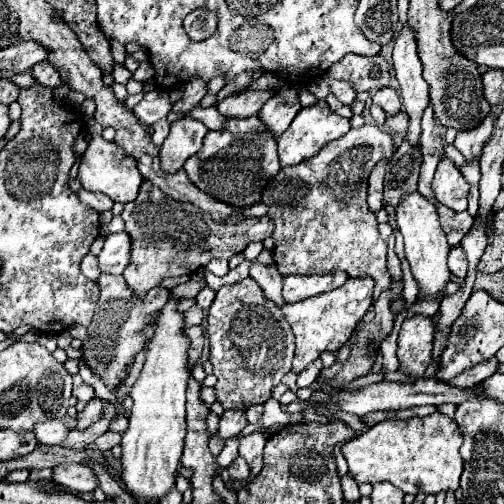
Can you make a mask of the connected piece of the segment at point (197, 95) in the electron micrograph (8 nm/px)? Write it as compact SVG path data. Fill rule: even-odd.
M204 80L184 82L184 94L182 94L182 98L174 104L172 110L186 114L186 112L192 110L194 106L198 106L198 102L204 98L206 90L208 90L208 82L204 82Z

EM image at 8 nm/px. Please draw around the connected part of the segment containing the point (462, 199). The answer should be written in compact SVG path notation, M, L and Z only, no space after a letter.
M448 158L440 160L434 180L432 180L432 190L438 198L438 202L448 206L450 210L454 210L454 212L466 210L466 206L468 206L466 198L468 198L470 184L462 176L462 172L454 166L452 160L448 160Z

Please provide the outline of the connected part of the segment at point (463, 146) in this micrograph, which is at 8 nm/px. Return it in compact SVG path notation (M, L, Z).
M494 114L484 118L484 122L480 126L472 128L470 132L458 132L458 136L454 140L456 150L460 150L466 160L480 158L484 144L490 140L492 128L494 128Z

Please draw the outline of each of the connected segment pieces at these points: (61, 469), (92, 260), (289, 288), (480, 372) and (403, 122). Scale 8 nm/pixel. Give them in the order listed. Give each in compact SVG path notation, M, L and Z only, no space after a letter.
M60 464L56 466L52 480L76 492L94 492L98 488L98 478L94 470L84 464Z
M92 254L84 256L84 260L82 260L82 272L84 272L84 276L88 276L90 280L98 280L98 276L102 274L100 268L98 268L98 258L92 256Z
M332 272L332 274L322 274L322 276L286 276L284 288L282 288L282 298L288 304L300 302L310 296L318 296L322 292L336 290L348 278L350 276L344 272Z
M492 358L492 360L484 360L484 362L476 364L476 366L472 366L472 368L464 370L462 374L454 376L454 378L452 378L452 380L448 380L446 384L456 386L456 388L462 388L462 390L464 390L464 388L472 388L472 386L476 386L476 384L480 384L480 382L488 380L488 376L496 374L498 364L500 364L500 362L498 362L496 358Z
M398 112L396 116L388 116L386 118L386 126L390 132L396 132L396 134L402 134L406 128L408 128L408 116L404 112Z

